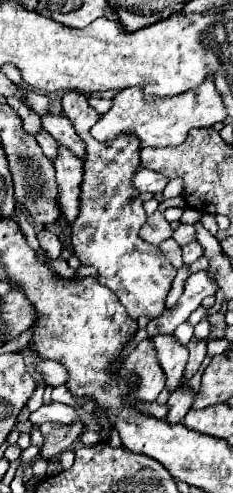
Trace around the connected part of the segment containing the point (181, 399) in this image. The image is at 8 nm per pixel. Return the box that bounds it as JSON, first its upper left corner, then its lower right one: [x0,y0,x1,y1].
[167,384,195,422]

